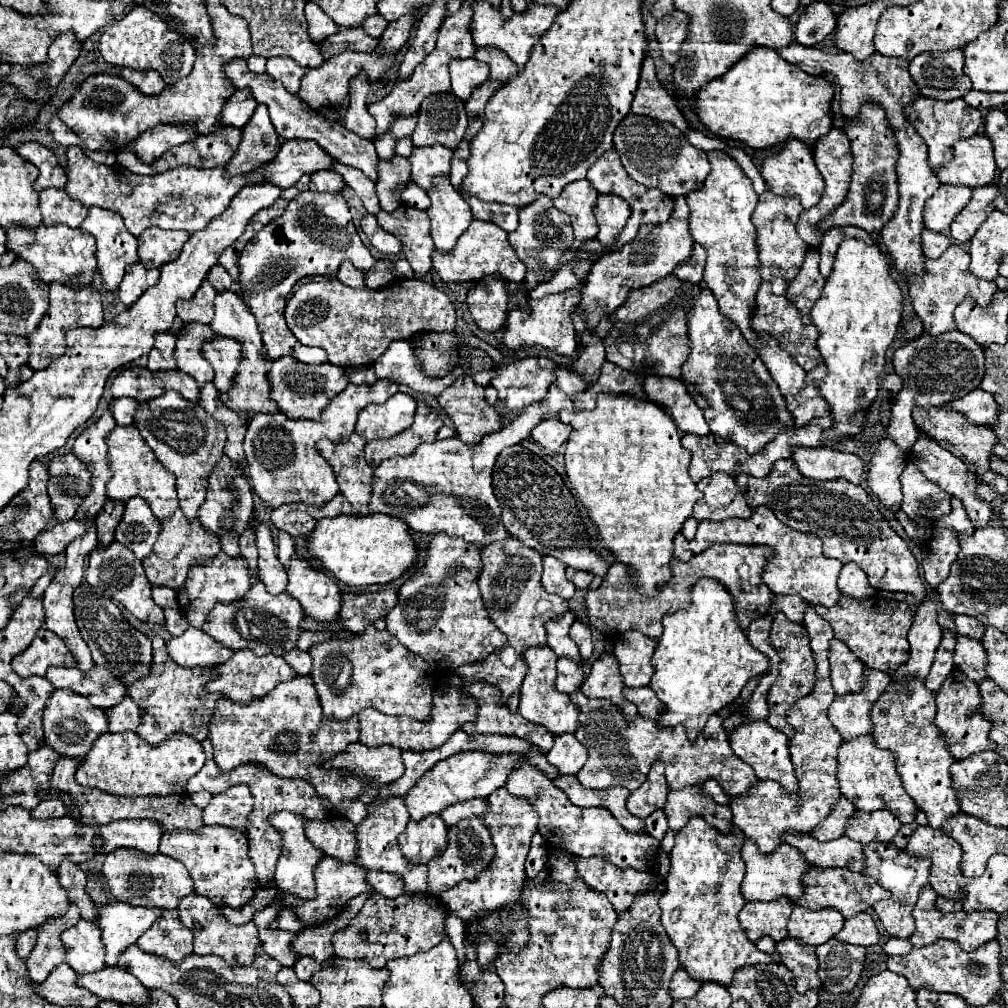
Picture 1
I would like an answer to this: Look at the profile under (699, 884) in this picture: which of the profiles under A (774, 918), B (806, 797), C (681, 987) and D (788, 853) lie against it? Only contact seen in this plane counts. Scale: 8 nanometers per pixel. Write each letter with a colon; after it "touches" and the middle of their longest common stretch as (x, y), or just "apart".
A: touches (742, 926)
B: touches (741, 830)
C: touches (690, 975)
D: touches (744, 870)

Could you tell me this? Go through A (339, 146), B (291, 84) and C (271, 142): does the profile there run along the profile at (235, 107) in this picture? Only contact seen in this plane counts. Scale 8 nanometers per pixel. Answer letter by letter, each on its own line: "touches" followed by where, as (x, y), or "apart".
A: touches (251, 92)
B: apart
C: touches (251, 117)

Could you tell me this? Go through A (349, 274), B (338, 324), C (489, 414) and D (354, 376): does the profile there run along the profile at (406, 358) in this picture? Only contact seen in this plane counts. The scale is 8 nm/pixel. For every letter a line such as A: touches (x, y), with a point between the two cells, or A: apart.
A: apart
B: touches (387, 347)
C: touches (451, 385)
D: touches (374, 373)

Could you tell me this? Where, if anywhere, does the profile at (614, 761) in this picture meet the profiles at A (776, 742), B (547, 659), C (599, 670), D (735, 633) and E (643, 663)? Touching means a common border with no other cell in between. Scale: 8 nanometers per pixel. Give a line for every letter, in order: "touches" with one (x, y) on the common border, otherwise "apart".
A: touches (742, 758)
B: touches (578, 712)
C: touches (610, 701)
D: touches (684, 728)
E: apart

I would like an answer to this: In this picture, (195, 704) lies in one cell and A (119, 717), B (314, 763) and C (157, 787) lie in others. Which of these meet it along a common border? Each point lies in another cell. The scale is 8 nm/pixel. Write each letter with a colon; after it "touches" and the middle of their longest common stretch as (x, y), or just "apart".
A: touches (138, 709)
B: touches (211, 716)
C: touches (167, 737)

